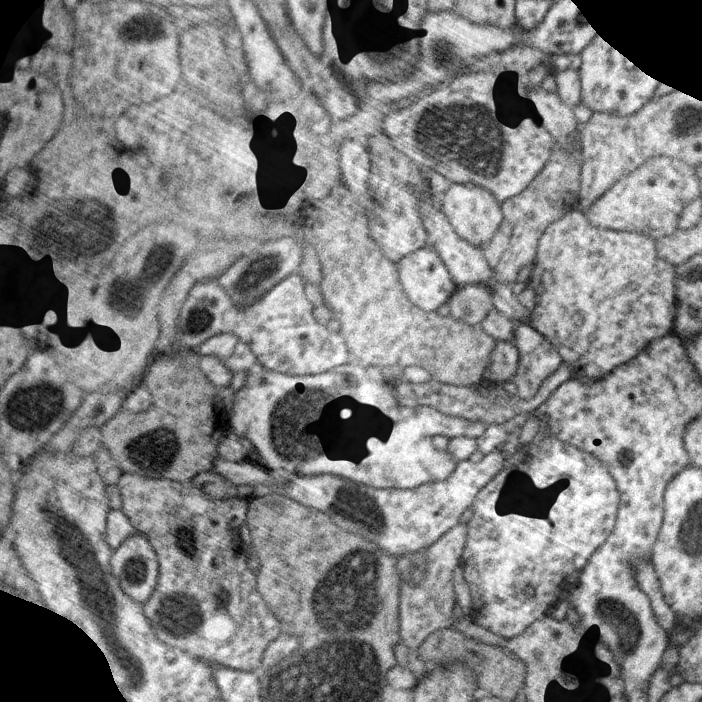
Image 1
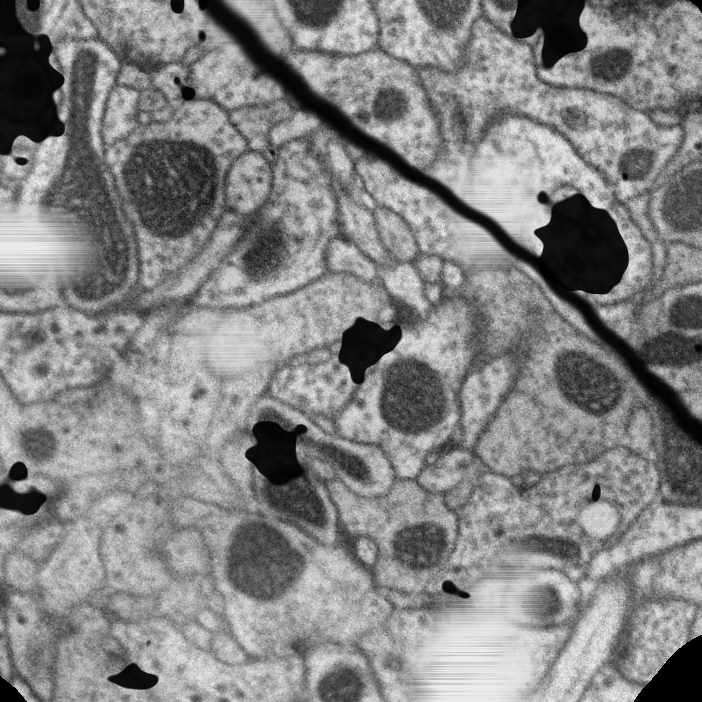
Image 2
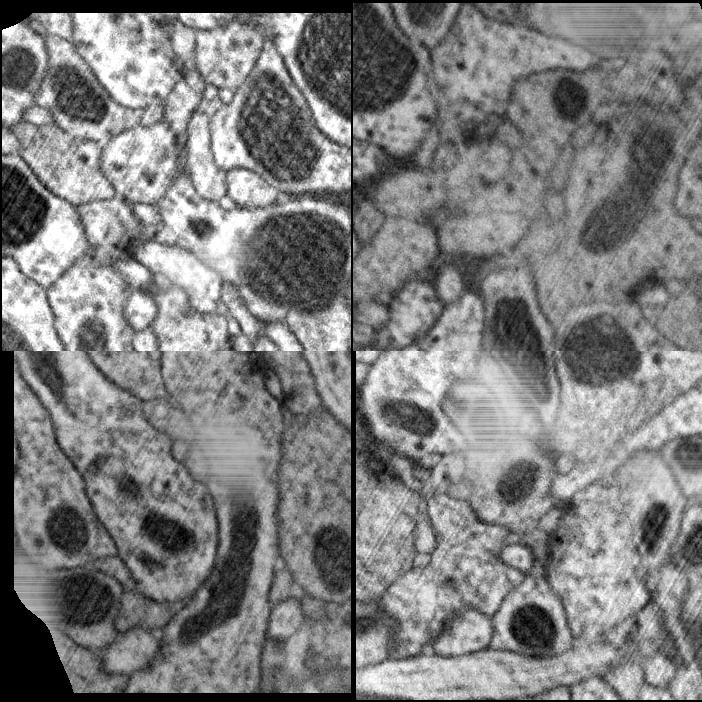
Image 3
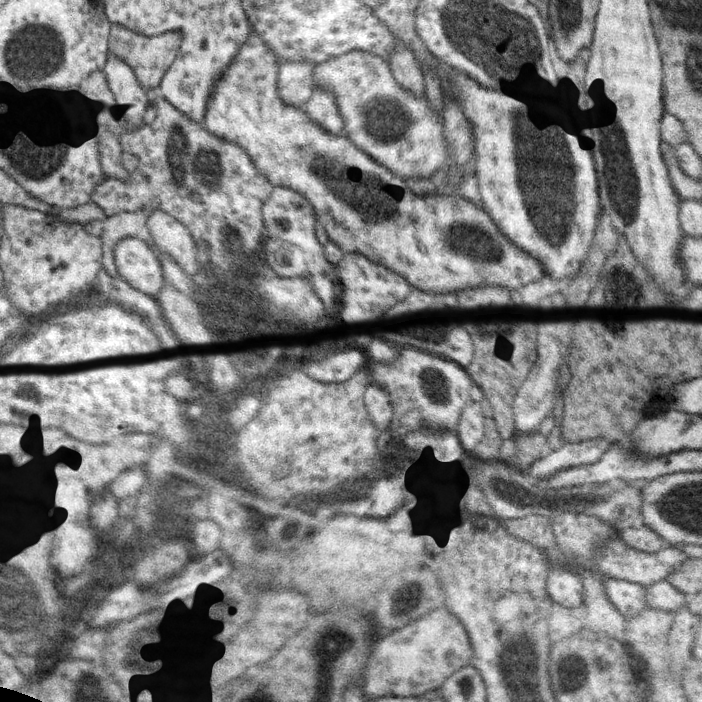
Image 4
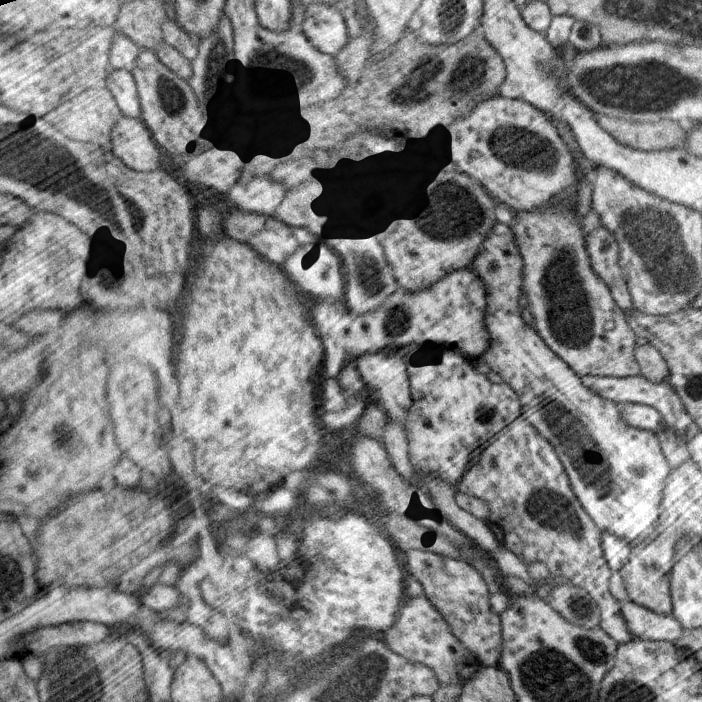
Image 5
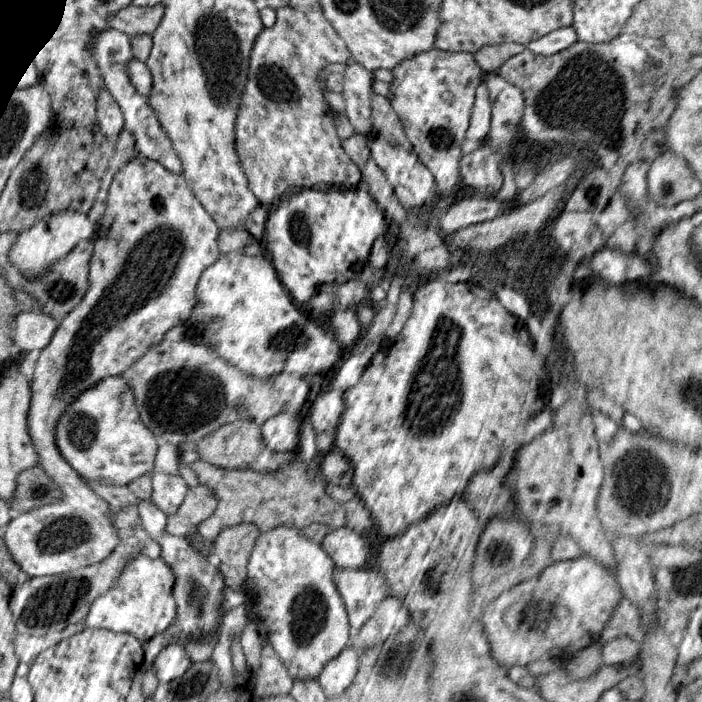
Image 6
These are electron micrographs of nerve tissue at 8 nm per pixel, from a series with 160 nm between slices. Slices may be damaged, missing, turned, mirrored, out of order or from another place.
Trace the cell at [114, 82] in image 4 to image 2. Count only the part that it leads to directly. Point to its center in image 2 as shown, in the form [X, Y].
[237, 73]

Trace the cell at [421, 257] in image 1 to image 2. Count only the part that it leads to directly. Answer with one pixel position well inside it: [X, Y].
[342, 254]

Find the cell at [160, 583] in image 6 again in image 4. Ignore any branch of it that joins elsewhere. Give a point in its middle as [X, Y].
[698, 395]

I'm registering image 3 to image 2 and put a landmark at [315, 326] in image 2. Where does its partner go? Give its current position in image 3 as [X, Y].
[357, 304]

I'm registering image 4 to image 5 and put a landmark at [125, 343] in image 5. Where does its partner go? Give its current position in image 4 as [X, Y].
[337, 573]

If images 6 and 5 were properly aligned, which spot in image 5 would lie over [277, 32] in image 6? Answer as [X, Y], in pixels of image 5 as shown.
[602, 557]

